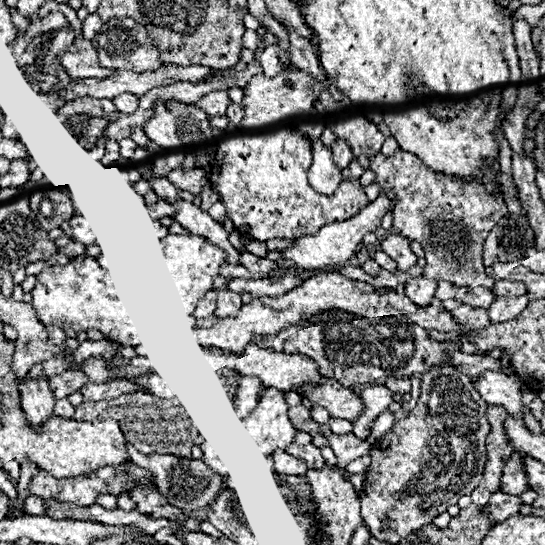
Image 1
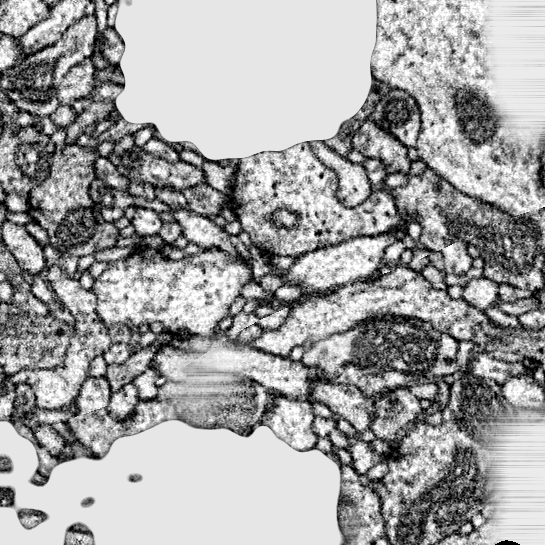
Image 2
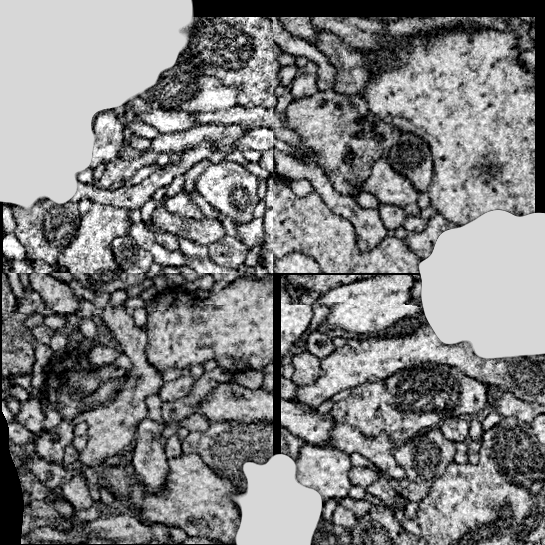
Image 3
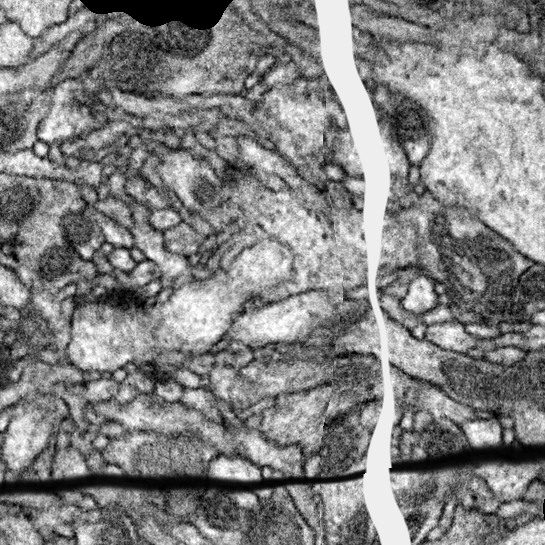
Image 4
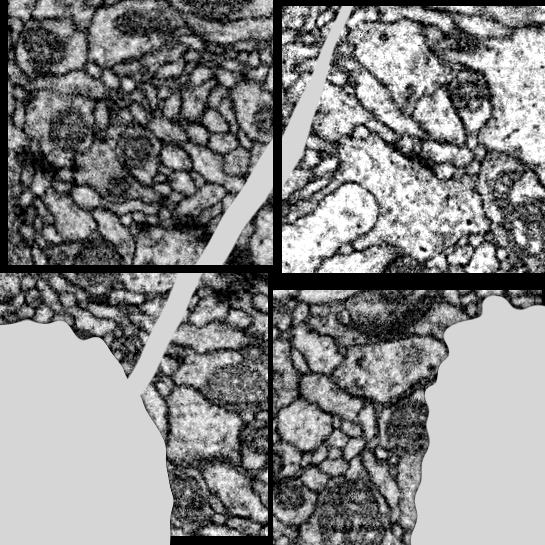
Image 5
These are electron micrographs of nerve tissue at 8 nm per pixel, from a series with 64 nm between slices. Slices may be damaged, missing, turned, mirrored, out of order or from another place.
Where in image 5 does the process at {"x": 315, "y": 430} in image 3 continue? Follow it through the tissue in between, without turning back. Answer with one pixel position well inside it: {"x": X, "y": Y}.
{"x": 217, "y": 336}

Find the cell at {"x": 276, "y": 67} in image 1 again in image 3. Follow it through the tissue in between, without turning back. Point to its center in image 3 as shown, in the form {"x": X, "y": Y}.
{"x": 306, "y": 84}

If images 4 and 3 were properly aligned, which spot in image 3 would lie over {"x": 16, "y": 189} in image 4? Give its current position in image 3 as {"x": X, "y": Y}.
{"x": 61, "y": 215}

